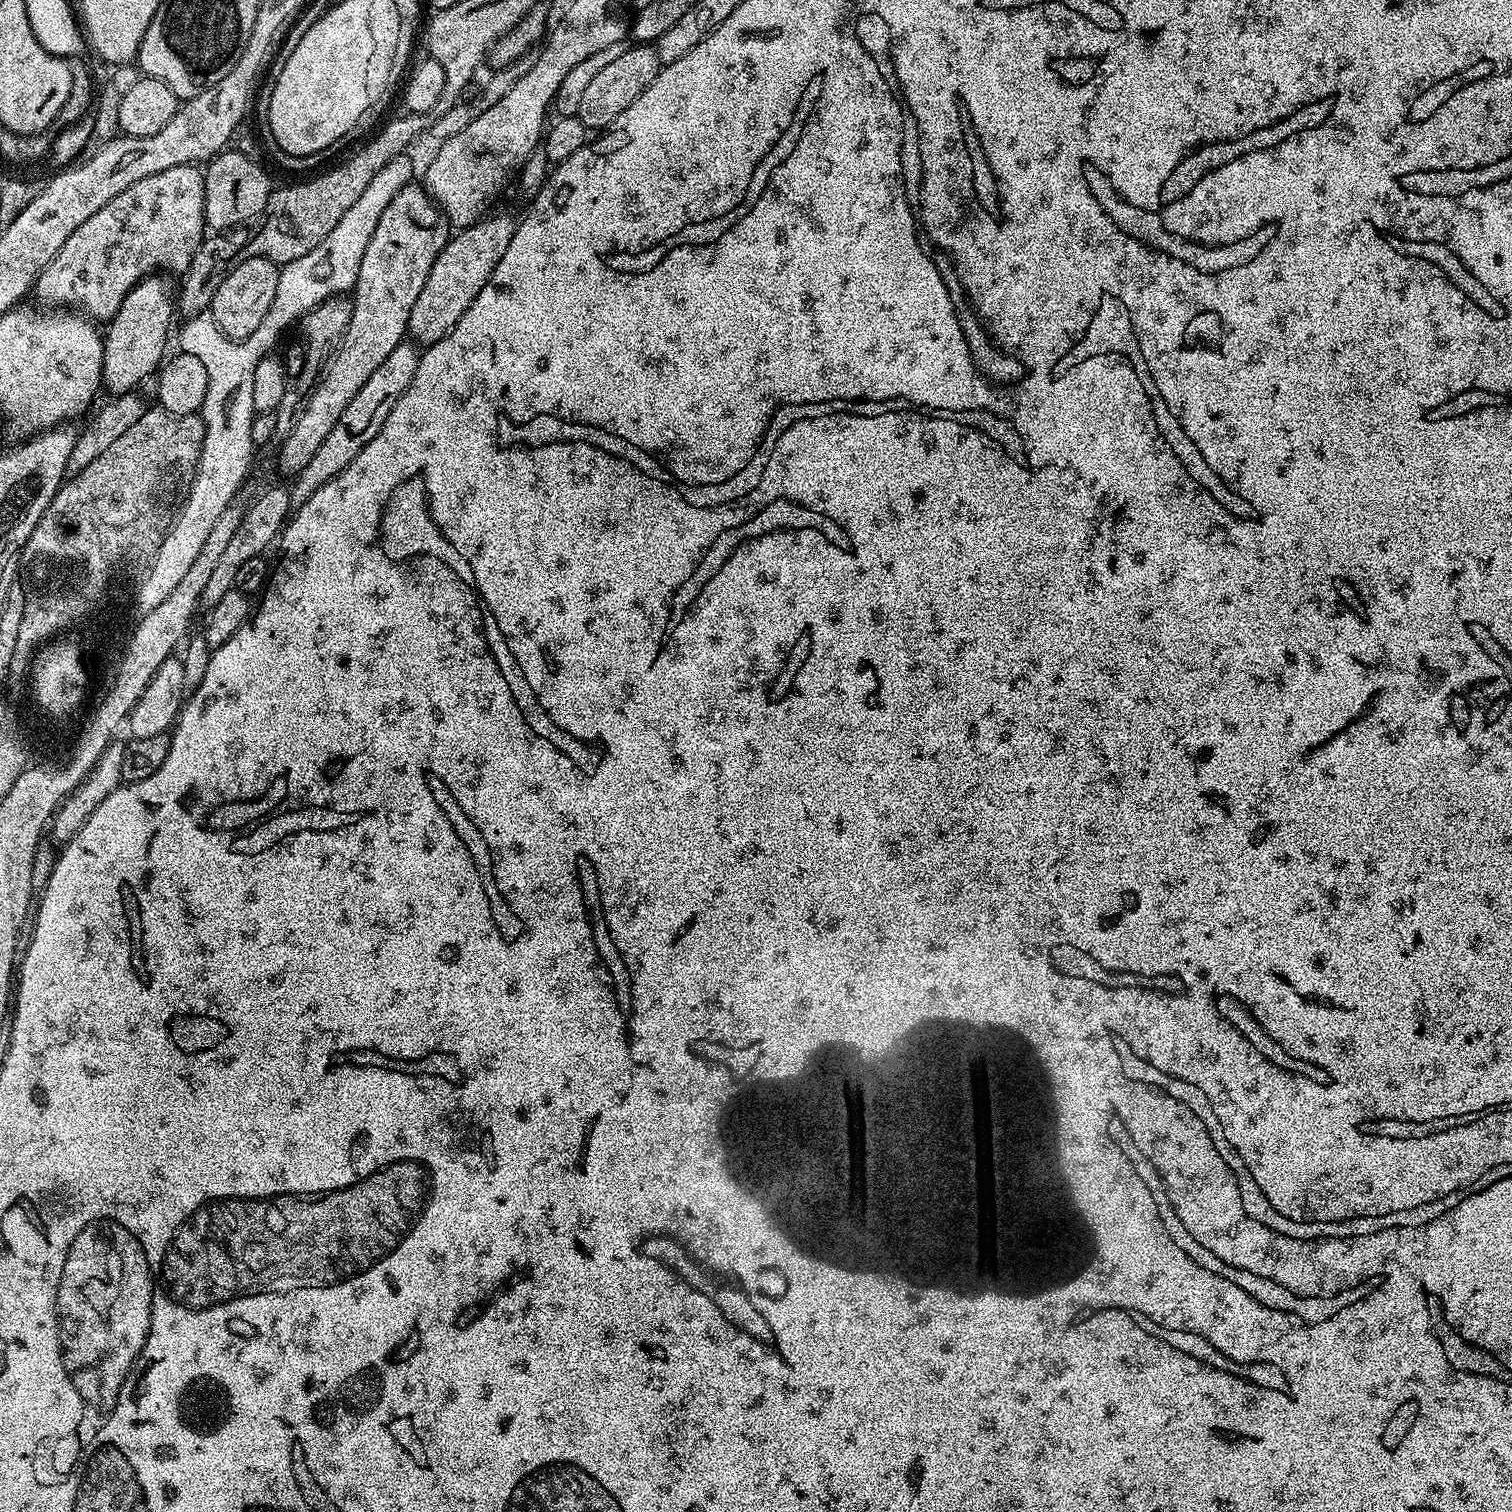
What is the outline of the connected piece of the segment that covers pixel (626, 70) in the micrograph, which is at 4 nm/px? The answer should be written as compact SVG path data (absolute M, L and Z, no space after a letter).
M636 44L631 47L625 52L617 51L613 60L606 61L585 82L574 112L589 130L609 128L614 118L618 118L622 110L629 108L634 98L638 98L638 94L642 94L642 90L646 90L646 86L650 86L650 82L654 82L654 78L660 72L662 65L652 44Z

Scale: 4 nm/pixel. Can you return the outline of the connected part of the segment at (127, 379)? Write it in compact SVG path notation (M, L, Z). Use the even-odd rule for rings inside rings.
M160 274L147 276L145 280L133 286L130 294L118 306L118 314L107 321L104 338L104 375L102 384L112 394L133 391L139 380L155 373L165 359L164 347L168 344L168 323L174 316L174 288L167 284Z

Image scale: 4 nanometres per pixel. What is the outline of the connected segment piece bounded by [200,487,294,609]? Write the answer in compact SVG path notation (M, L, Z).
M284 487L266 489L252 505L249 503L245 507L242 522L238 522L238 530L234 530L234 535L230 538L225 552L218 557L216 569L210 573L210 579L206 582L206 590L202 590L200 602L205 609L213 608L222 599L222 594L236 587L238 570L242 570L242 565L247 560L255 556L264 556L267 548L277 543L280 533L283 532L285 524L290 519L293 506L292 493Z

